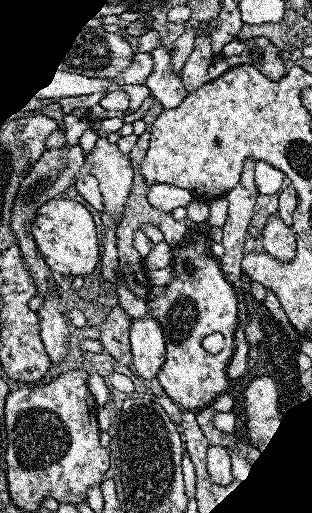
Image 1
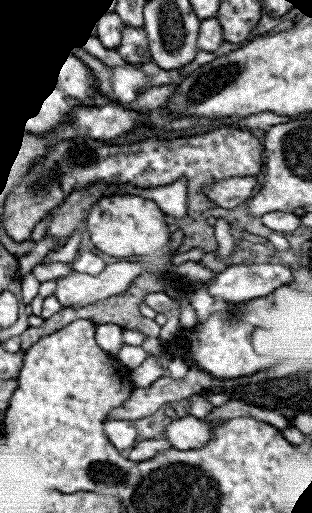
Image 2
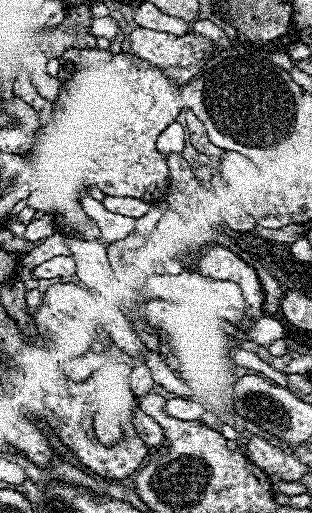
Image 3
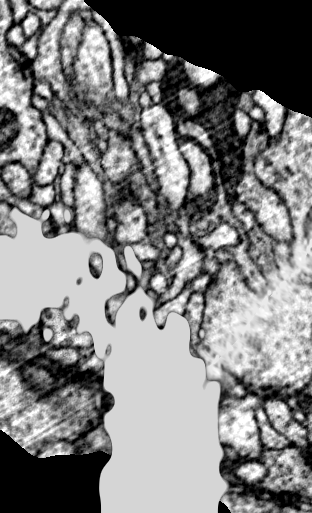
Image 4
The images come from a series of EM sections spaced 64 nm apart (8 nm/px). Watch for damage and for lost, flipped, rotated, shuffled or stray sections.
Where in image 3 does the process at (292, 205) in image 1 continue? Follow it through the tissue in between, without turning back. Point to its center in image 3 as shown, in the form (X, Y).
(198, 137)

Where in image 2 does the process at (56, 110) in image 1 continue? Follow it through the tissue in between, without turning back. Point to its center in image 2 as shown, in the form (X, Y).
(17, 248)

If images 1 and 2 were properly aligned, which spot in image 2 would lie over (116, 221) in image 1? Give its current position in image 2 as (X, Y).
(123, 280)

